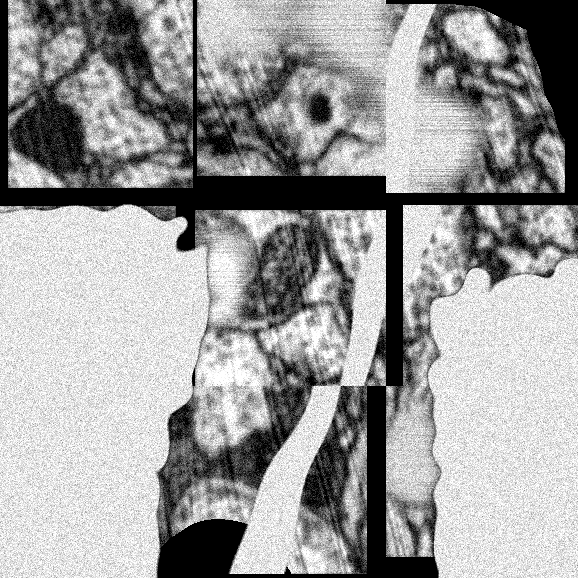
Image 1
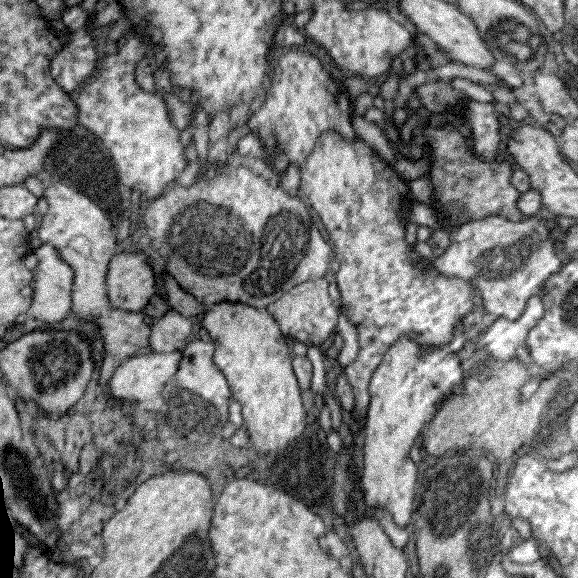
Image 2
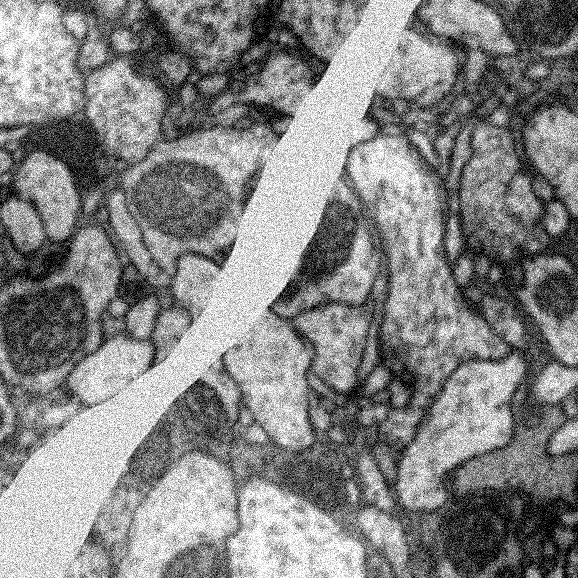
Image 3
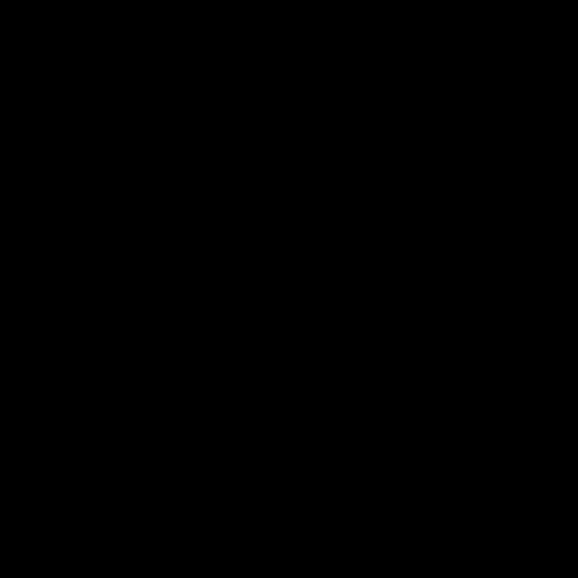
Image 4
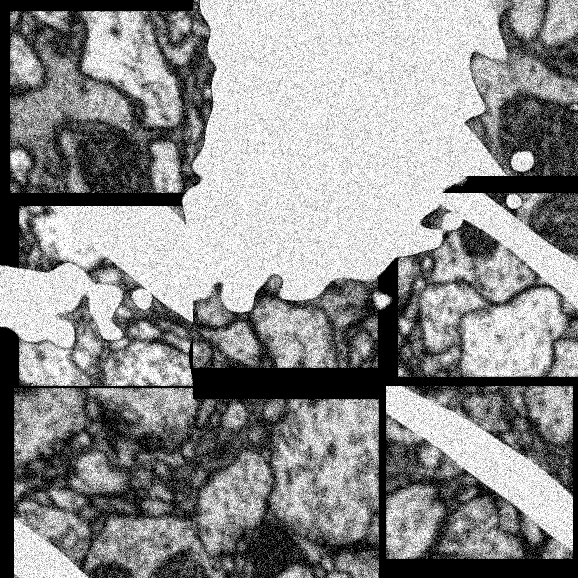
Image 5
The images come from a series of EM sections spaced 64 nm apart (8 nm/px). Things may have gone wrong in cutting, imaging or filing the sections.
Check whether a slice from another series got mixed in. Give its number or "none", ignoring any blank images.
none

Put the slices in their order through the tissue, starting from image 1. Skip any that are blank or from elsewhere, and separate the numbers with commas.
1, 2, 3, 5

